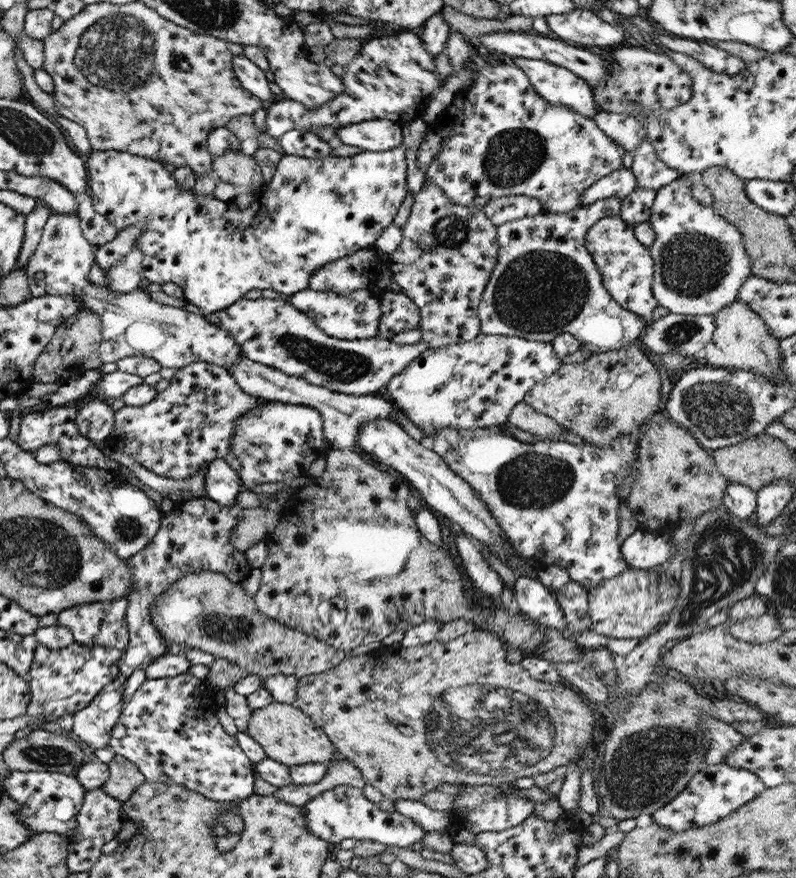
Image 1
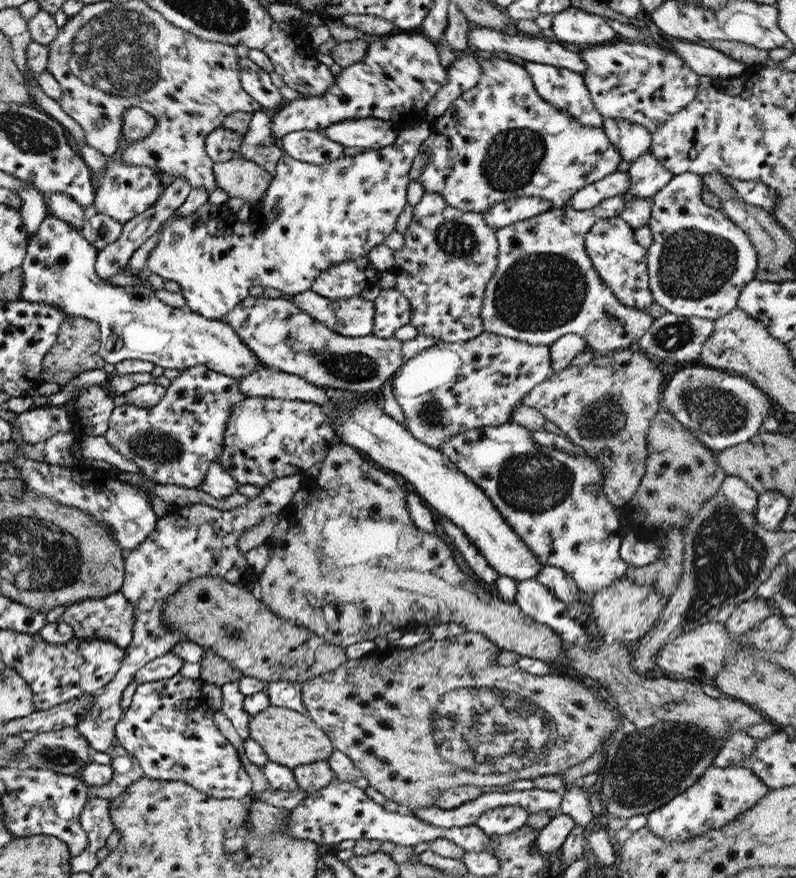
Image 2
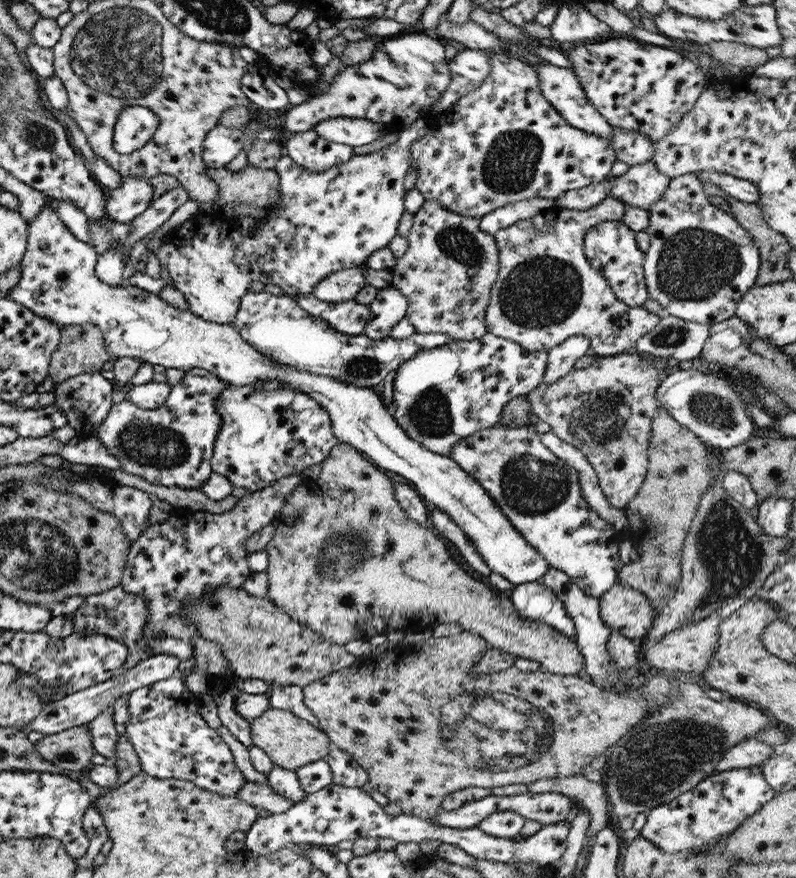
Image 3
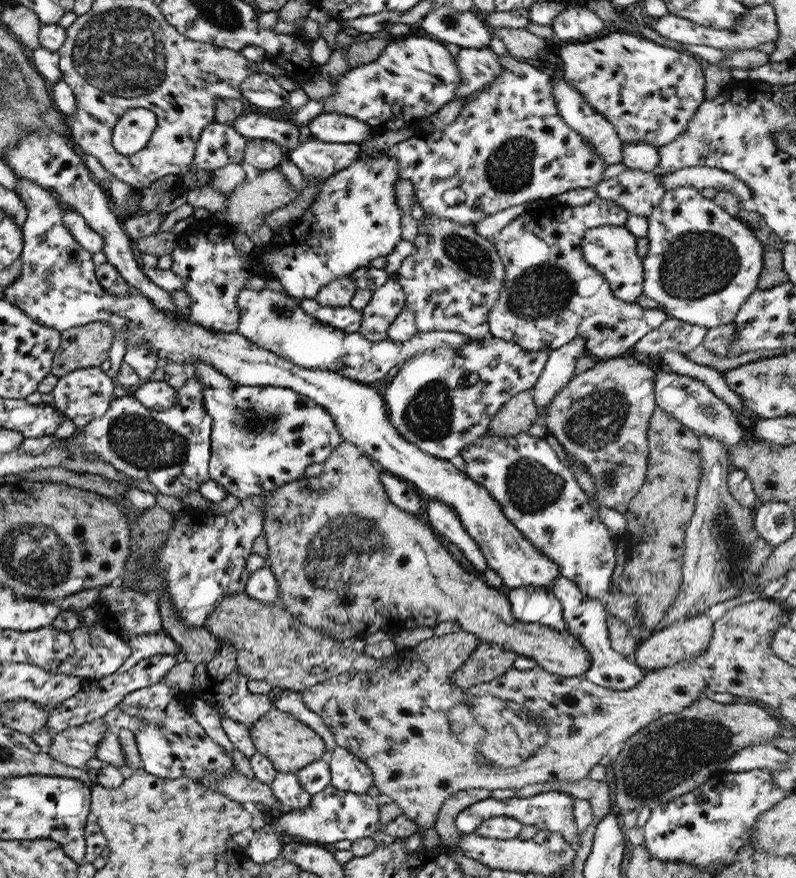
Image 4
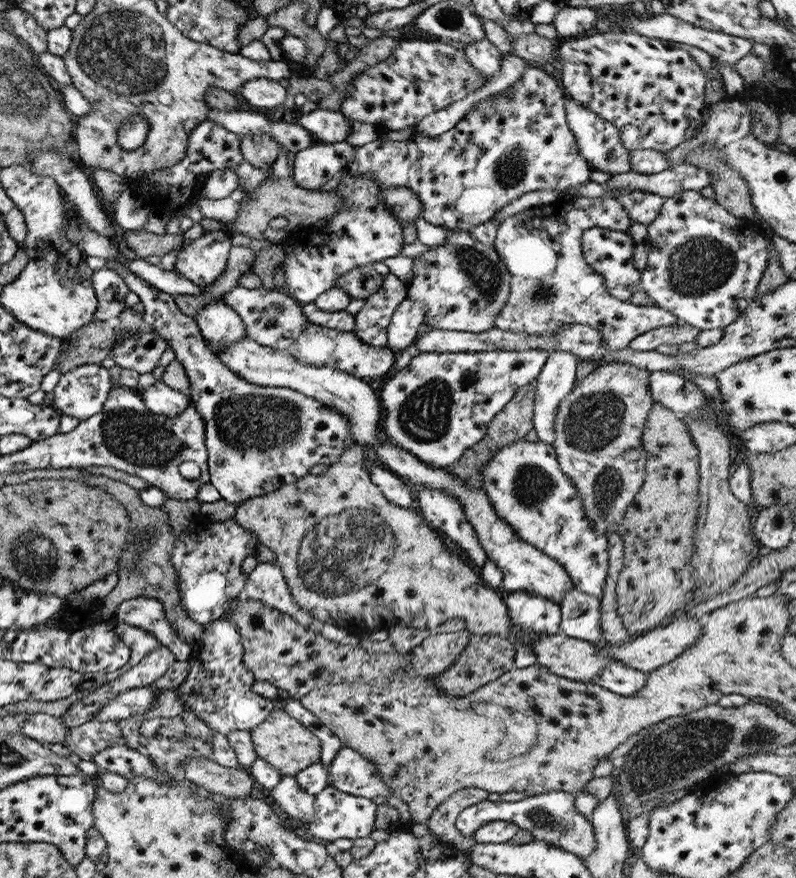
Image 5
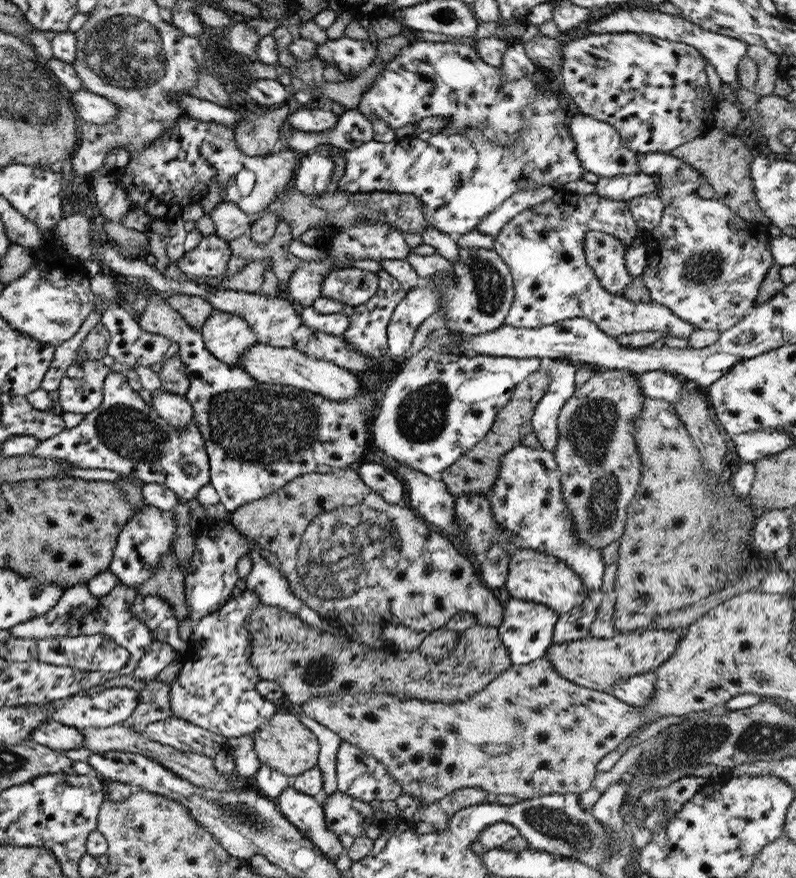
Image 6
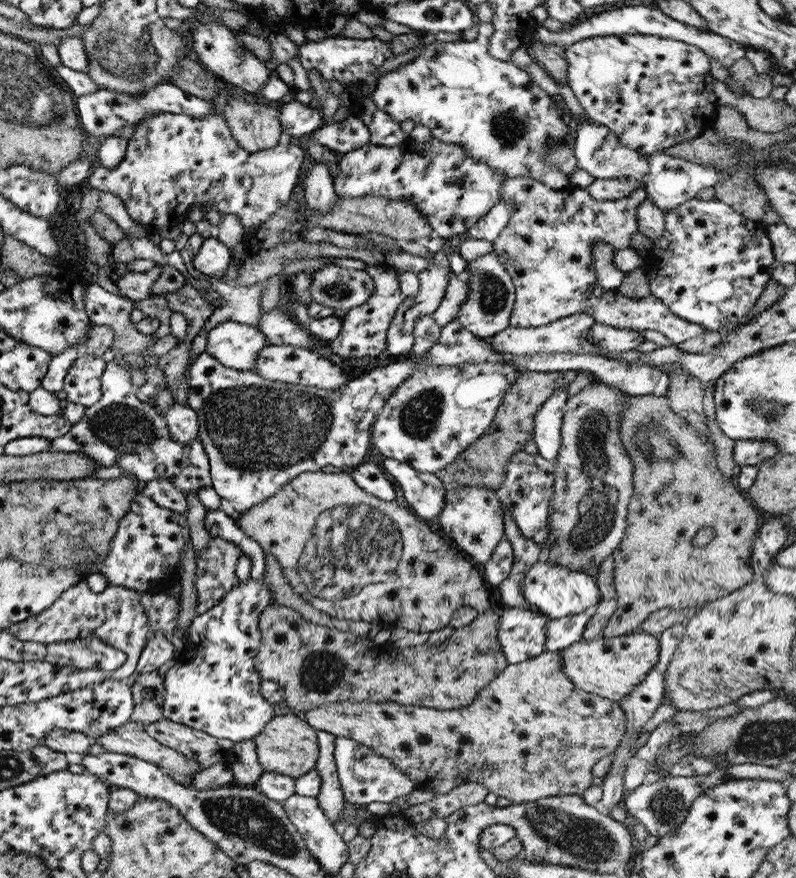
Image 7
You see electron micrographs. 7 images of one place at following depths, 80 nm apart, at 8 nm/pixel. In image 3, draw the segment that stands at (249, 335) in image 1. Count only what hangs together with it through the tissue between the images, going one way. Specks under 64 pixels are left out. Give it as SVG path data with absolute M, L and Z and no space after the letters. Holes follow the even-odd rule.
M247 291L241 296L232 325L253 350L267 360L273 360L275 364L314 375L327 375L359 388L378 389L388 372L393 372L416 356L417 352L452 341L450 336L441 333L415 332L405 338L393 339L387 336L377 340L363 333L355 336L342 335L326 322L309 316L297 306L292 296L273 296L264 291L257 294Z

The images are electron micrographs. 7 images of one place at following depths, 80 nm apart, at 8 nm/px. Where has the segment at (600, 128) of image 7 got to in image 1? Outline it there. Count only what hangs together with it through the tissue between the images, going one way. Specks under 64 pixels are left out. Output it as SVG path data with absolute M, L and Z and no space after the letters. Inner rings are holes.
M511 59L528 76L528 82L546 103L568 107L585 118L594 118L597 108L592 101L592 90L582 78L549 62Z

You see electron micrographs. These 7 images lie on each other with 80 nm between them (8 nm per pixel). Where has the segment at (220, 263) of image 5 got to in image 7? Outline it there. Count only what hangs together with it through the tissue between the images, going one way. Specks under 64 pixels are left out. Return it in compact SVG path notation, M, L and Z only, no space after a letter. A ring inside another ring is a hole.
M212 236L203 239L197 254L192 260L185 259L185 264L194 275L221 278L232 258L232 251Z

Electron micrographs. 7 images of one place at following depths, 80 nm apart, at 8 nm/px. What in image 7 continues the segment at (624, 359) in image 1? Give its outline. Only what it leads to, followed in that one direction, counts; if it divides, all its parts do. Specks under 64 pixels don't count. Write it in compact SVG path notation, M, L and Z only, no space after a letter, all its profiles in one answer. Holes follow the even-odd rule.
M591 380L581 392L566 400L560 426L560 445L554 458L554 481L550 496L548 539L541 559L582 572L588 564L599 564L609 556L625 534L626 512L632 495L632 464L622 447L618 426L624 401L628 396L612 385Z

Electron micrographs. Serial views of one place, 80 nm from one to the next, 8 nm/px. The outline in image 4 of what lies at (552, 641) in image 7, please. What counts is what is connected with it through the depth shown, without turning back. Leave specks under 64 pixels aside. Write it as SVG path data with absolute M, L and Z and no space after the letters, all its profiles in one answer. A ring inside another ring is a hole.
M556 576L552 582L551 592L560 602L562 608L562 619L566 624L566 631L573 636L588 650L590 654L590 667L583 678L597 686L609 690L625 691L633 688L640 680L638 668L634 662L626 659L623 655L615 652L610 647L608 630L606 629L605 612L603 600L595 599L583 594L574 582L563 576Z

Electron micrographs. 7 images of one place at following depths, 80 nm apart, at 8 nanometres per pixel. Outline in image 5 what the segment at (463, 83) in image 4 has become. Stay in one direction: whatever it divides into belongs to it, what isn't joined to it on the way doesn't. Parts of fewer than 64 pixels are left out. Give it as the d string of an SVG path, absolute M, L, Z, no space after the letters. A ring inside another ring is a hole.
M485 38L481 42L465 45L463 50L468 65L471 65L485 80L500 69L501 54L498 48Z

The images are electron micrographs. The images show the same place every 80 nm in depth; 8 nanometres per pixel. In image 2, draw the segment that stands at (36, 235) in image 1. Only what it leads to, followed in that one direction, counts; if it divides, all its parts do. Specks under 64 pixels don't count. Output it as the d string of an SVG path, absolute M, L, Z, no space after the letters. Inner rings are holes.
M19 189L16 193L22 201L18 211L25 226L26 242L29 242L29 238L37 232L41 221L49 215L48 201L44 194L35 189Z

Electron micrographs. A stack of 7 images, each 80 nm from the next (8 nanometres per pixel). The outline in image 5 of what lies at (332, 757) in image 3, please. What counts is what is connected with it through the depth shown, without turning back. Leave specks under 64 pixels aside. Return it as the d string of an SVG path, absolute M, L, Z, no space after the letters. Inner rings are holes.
M341 747L328 767L328 784L349 794L361 798L390 796L390 790L378 775L373 762L359 756L352 748Z

